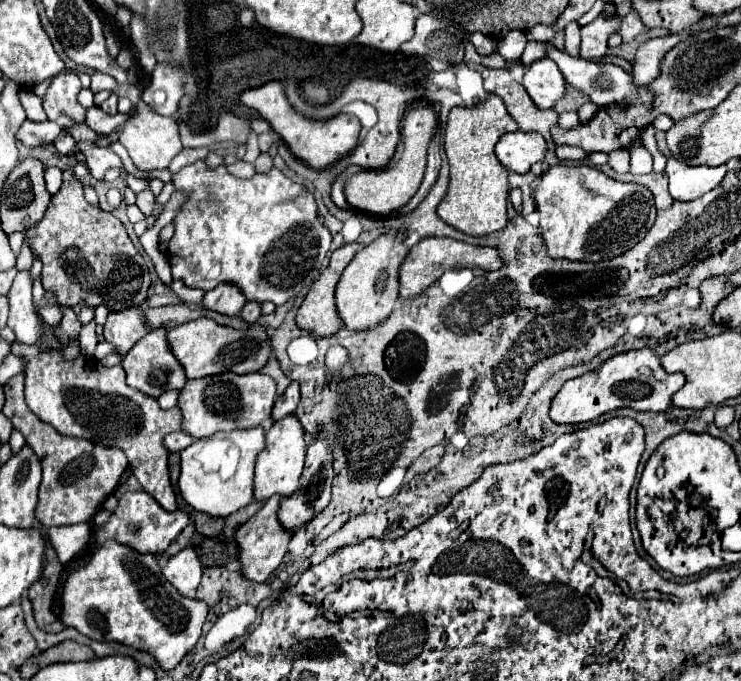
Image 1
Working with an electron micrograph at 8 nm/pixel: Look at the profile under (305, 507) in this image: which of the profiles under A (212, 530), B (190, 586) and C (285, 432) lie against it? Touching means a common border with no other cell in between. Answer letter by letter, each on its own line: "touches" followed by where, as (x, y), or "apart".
A: apart
B: apart
C: touches (300, 474)

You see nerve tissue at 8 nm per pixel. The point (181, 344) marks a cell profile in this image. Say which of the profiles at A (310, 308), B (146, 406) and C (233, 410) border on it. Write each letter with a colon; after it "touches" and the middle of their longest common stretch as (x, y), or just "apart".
A: apart
B: apart
C: touches (224, 372)

